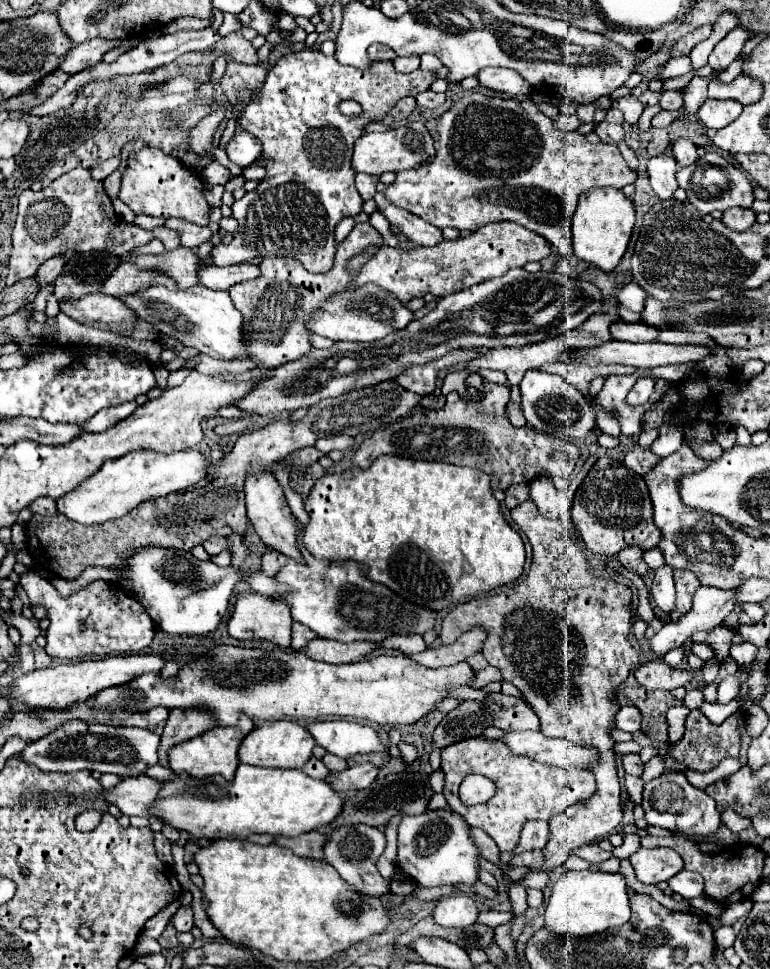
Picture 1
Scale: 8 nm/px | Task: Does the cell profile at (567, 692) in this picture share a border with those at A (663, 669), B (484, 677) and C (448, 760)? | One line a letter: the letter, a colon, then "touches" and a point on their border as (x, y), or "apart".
A: touches (635, 668)
B: touches (497, 669)
C: touches (581, 800)

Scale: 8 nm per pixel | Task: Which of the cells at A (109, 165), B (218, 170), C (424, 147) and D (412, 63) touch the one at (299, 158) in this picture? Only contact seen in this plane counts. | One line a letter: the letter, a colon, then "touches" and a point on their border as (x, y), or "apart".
A: apart
B: apart
C: touches (352, 153)
D: touches (402, 72)

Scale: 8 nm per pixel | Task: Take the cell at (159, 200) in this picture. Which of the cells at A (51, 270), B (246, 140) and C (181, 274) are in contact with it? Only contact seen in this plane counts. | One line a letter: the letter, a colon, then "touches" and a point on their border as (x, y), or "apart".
A: apart
B: apart
C: apart

